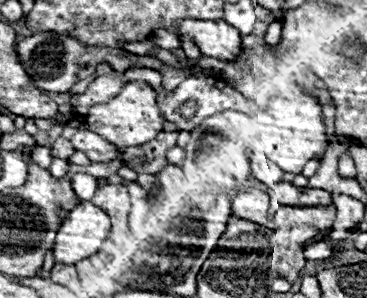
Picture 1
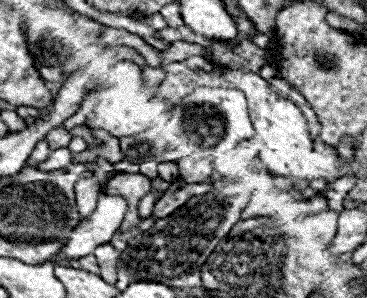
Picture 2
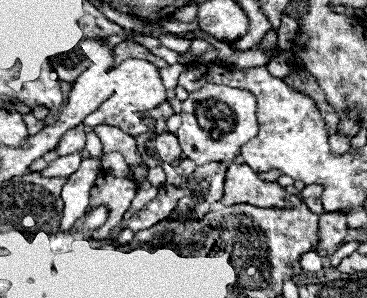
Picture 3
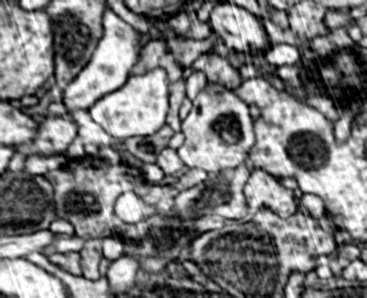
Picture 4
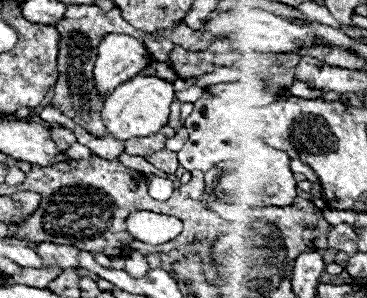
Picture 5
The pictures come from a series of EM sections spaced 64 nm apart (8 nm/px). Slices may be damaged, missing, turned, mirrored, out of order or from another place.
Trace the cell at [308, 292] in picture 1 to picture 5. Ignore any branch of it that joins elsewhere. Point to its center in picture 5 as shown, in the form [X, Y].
[309, 265]

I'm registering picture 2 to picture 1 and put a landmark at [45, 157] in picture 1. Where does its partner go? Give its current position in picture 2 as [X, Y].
[45, 146]

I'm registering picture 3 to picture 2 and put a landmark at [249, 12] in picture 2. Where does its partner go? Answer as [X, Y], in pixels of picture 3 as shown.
[259, 4]

